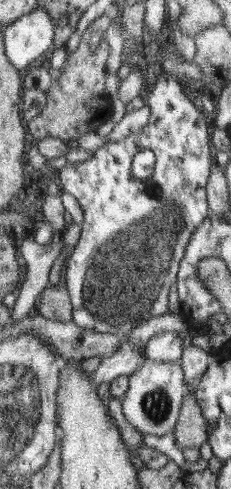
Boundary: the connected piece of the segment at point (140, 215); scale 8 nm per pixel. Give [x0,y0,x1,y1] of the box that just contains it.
[58,70,214,335]

